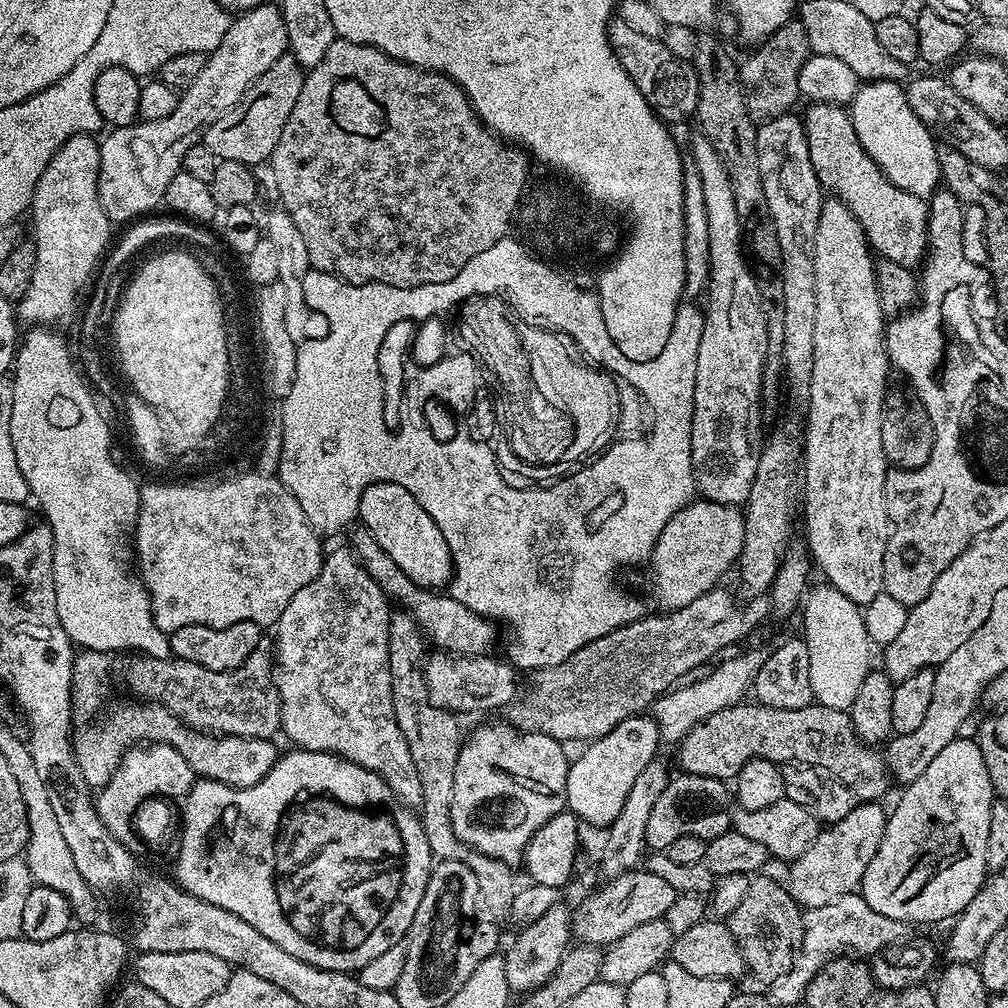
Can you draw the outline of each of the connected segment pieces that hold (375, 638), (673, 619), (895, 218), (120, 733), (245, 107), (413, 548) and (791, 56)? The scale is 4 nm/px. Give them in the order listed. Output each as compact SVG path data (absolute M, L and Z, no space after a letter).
M351 547L336 548L324 557L324 565L320 573L294 598L290 598L290 606L282 610L274 625L276 631L276 644L274 643L274 679L278 698L280 699L280 727L283 735L288 735L293 740L297 749L306 752L332 752L344 760L354 762L366 770L376 772L392 788L393 797L401 805L418 806L422 802L422 784L418 782L418 770L414 770L414 762L410 762L410 746L406 746L406 738L402 738L402 730L398 730L398 722L394 718L394 706L390 694L390 650L388 649L388 617L390 615L390 601L384 592L370 578L360 559Z
M717 586L686 606L661 611L661 616L645 615L602 638L594 638L594 642L582 646L582 650L567 653L561 664L538 669L532 676L528 693L525 696L523 693L507 706L507 723L520 732L546 734L561 742L588 742L597 736L604 736L628 716L638 716L651 709L657 699L676 688L685 678L691 677L695 668L702 667L707 660L715 661L723 648L738 643L751 630L752 624L747 614L736 605L737 597L733 596L724 586Z
M812 104L808 113L803 113L804 133L808 139L810 150L810 162L820 179L821 189L828 188L835 199L843 202L858 218L862 230L868 239L868 247L872 249L877 257L898 262L898 266L906 266L910 269L917 267L920 259L925 259L930 248L930 237L928 234L928 209L929 201L906 190L899 189L890 182L886 174L867 156L866 150L862 148L858 135L855 133L849 109L838 104Z
M88 649L79 651L73 657L71 674L72 753L74 753L76 765L79 766L83 780L87 782L89 788L99 790L107 787L111 783L112 777L115 776L124 753L129 748L145 743L174 747L182 755L182 758L189 762L197 777L218 781L225 787L249 788L257 785L276 765L280 757L280 750L277 750L272 740L248 740L243 736L211 736L208 733L198 732L181 722L174 713L152 701L136 702L133 707L125 706L122 702L109 702L106 692L110 680L110 660L112 658L109 653Z
M286 54L259 76L242 94L242 98L218 122L214 122L202 133L202 143L214 154L217 160L233 160L249 166L257 166L269 159L278 146L278 138L282 138L282 130L286 130L286 122L290 118L290 110L294 110L294 102L298 102L298 94L302 94L302 86L306 70L296 57Z
M394 482L366 486L360 495L358 520L364 523L361 524L363 531L369 532L374 542L390 554L394 566L398 566L398 570L402 570L402 574L418 587L440 590L443 584L445 587L451 581L452 555L446 546L446 538L442 538L442 530L438 530L434 518L418 506L414 494L410 494L406 486L394 486Z
M791 20L779 27L757 45L744 62L739 65L740 84L743 86L748 111L760 120L785 115L795 100L799 99L797 90L798 71L811 53L805 27L798 20Z

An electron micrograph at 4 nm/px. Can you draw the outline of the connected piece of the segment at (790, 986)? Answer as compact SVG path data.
M859 891L842 894L842 898L826 906L807 909L804 912L804 941L800 954L796 957L794 967L770 986L771 999L780 1006L796 1003L799 1005L814 974L818 974L818 970L822 970L822 966L829 960L835 960L845 954L856 958L871 958L884 948L889 948L891 944L901 943L909 935L907 932L910 932L910 928L903 920L886 918L886 914L870 910Z

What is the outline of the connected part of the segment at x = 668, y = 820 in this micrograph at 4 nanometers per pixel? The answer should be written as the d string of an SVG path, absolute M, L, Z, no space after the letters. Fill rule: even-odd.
M676 774L669 779L666 790L662 790L662 795L658 797L658 802L654 802L654 811L646 822L644 843L652 850L666 850L670 842L687 836L707 842L718 838L731 829L733 824L734 804L730 799L729 785L725 781L709 776Z

